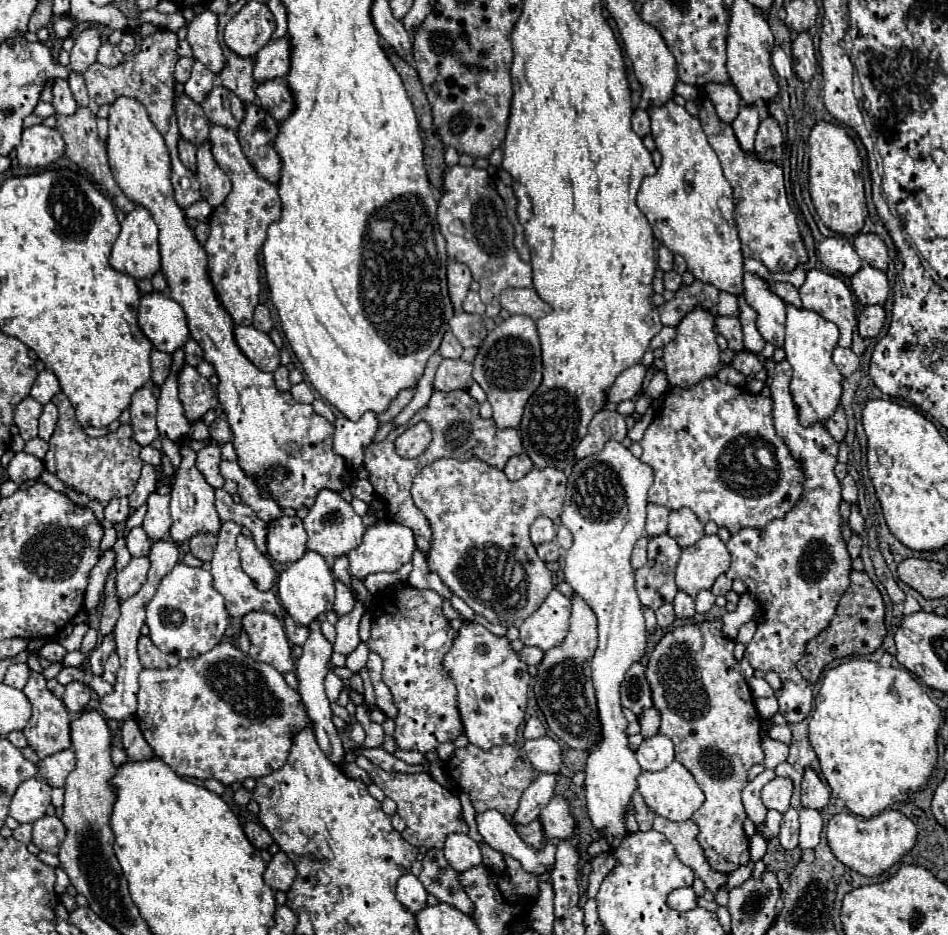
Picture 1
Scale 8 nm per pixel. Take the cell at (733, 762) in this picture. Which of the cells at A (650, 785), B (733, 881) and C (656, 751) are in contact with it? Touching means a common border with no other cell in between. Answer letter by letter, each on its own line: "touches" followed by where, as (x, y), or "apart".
A: touches (697, 784)
B: touches (738, 868)
C: touches (671, 740)

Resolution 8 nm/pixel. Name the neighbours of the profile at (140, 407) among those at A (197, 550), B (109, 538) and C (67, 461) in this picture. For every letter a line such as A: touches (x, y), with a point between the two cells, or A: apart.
A: apart
B: apart
C: touches (133, 437)

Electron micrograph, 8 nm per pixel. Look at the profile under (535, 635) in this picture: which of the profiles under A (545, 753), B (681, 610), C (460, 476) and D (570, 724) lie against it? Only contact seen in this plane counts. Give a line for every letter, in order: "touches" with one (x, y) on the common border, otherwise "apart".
A: apart
B: apart
C: touches (537, 609)
D: touches (567, 629)

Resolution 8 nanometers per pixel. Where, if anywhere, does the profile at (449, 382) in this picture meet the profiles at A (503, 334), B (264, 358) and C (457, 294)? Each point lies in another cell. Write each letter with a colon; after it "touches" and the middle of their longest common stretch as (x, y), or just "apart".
A: touches (471, 372)
B: apart
C: apart

